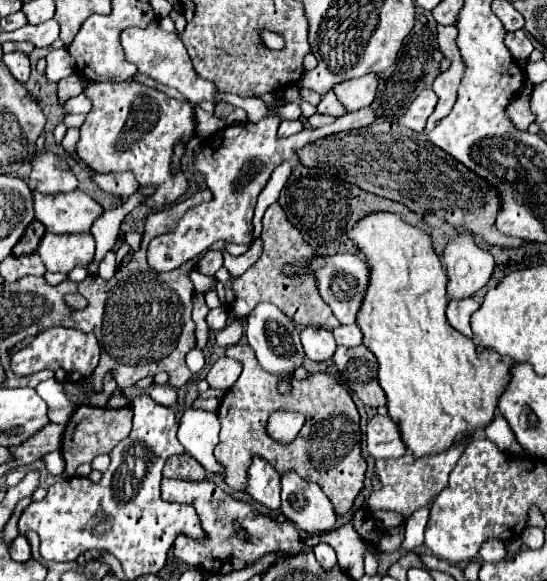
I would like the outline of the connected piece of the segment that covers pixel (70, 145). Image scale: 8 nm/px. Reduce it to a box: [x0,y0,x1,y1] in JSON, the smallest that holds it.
[62,129,78,159]

